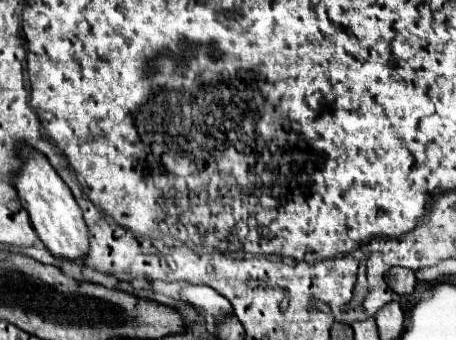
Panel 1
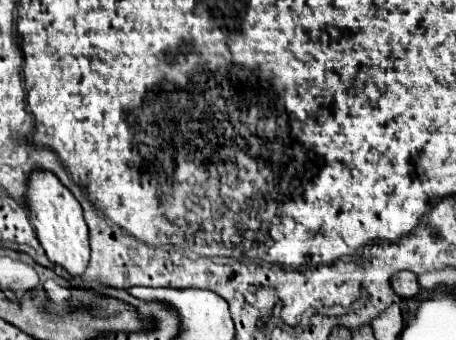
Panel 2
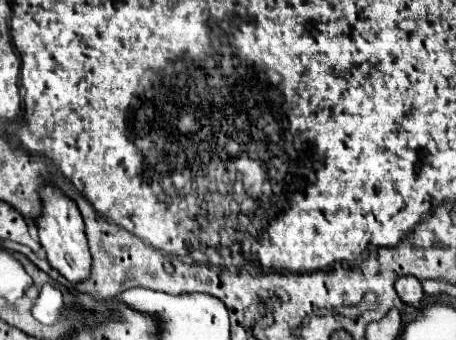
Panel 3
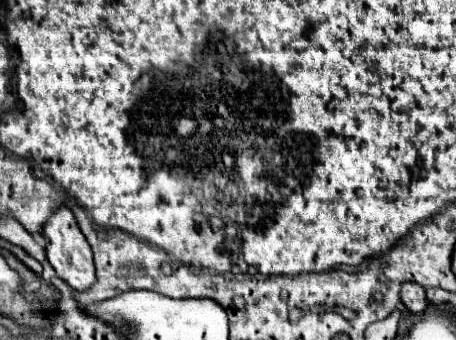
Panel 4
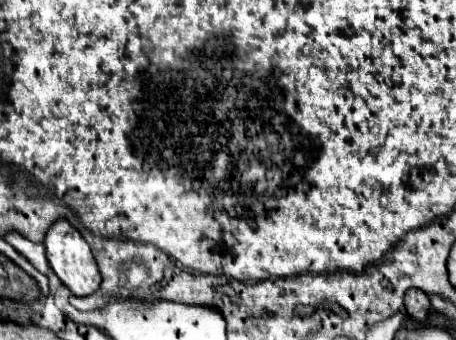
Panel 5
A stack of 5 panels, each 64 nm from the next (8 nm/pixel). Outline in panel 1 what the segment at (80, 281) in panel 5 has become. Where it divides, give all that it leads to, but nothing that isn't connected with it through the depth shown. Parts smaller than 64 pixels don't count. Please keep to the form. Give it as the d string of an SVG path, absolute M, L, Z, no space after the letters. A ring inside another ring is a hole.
M22 148L24 168L20 176L16 176L16 190L22 206L28 210L34 230L38 232L42 244L50 250L52 256L70 260L72 264L84 264L88 254L88 228L82 218L82 210L76 204L70 188L60 180L56 170L40 156L40 152L32 152L32 148Z

